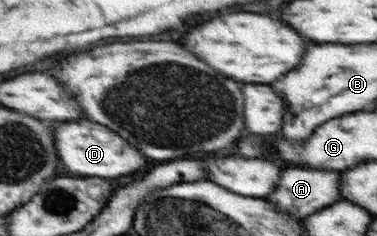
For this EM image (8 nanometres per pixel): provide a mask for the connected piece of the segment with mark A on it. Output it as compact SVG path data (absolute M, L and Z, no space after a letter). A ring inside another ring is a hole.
M285 169L279 175L279 185L267 201L275 203L281 211L287 211L295 217L307 217L325 205L331 205L339 199L339 183L341 175L337 171L319 171L319 169Z

